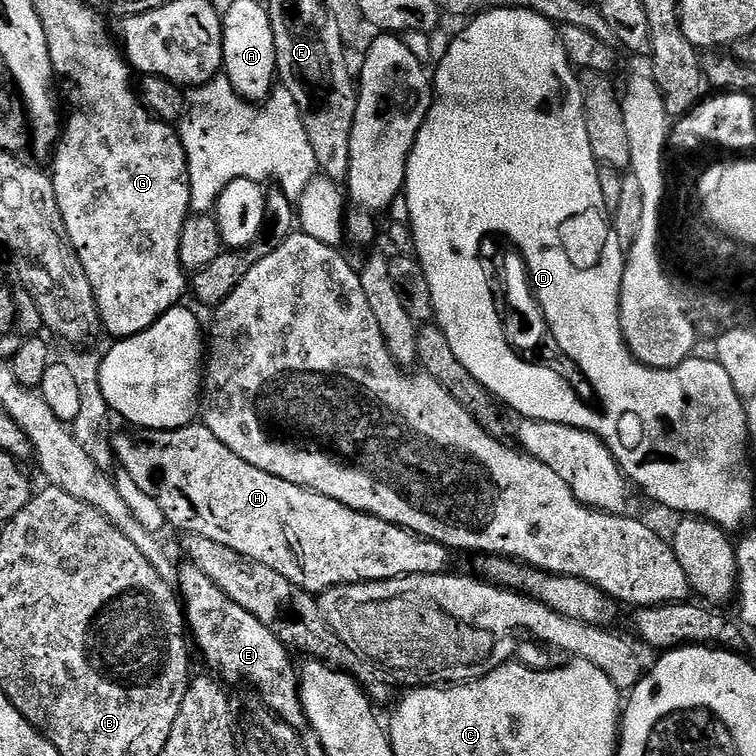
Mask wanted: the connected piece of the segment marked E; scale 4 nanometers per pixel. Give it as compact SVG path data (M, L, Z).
M184 562L179 565L178 596L182 601L187 631L190 633L194 644L194 639L196 639L196 644L200 647L200 652L204 655L205 662L213 668L211 671L213 673L221 672L221 674L216 674L223 677L225 681L227 681L226 679L249 680L257 688L253 689L259 693L271 712L276 713L281 720L285 720L291 728L297 730L307 729L308 719L304 713L302 702L300 701L298 668L295 663L292 665L293 653L289 647L284 645L258 618L254 618L254 615L250 614L249 611L242 609L238 606L238 603L232 601L230 597L227 597L198 566L192 563Z

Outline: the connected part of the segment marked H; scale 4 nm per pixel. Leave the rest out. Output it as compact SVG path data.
M193 422L184 428L164 431L146 428L128 431L130 432L116 432L113 435L111 433L110 443L115 459L118 461L119 467L126 474L130 474L138 488L142 490L142 494L154 494L158 506L162 508L162 514L165 515L167 523L171 527L182 528L181 531L186 534L201 535L202 538L221 543L222 546L228 546L256 562L262 562L263 566L276 570L278 574L282 574L284 578L288 578L290 582L304 588L307 592L319 594L325 592L327 588L337 588L339 584L365 584L371 580L393 580L399 576L438 576L449 571L448 563L451 562L453 553L448 545L439 544L436 540L427 540L425 536L419 536L417 532L411 532L402 526L391 524L366 512L359 512L334 498L328 498L326 494L318 494L314 490L303 488L294 482L286 482L286 478L266 474L266 470L258 470L258 466L250 466L250 462L242 462L242 458L238 458L238 454L234 454L234 450L230 450L230 446L222 446L222 442L218 442L218 438L214 438L214 434L210 434L210 430L205 428L203 423Z

